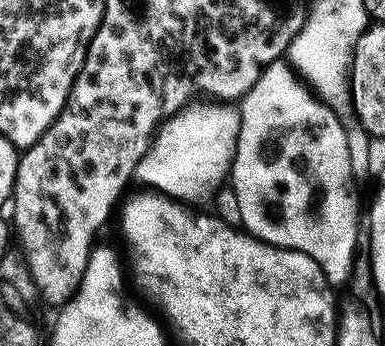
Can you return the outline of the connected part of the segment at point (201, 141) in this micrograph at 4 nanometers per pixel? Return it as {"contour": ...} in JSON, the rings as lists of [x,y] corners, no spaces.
{"contour":[[[191,102],[186,105],[185,108],[175,114],[174,116],[169,116],[167,120],[163,120],[158,126],[158,131],[154,133],[151,142],[150,149],[144,154],[144,158],[140,158],[140,166],[136,173],[137,179],[143,180],[145,187],[147,189],[160,192],[163,196],[169,196],[171,200],[176,200],[179,202],[185,202],[187,205],[194,206],[197,205],[197,200],[202,200],[205,196],[210,196],[218,188],[218,183],[221,180],[225,181],[227,179],[231,164],[234,158],[234,151],[236,150],[236,142],[238,141],[238,108],[235,107],[233,103],[230,102],[208,102],[212,104],[198,104],[199,102]]]}

